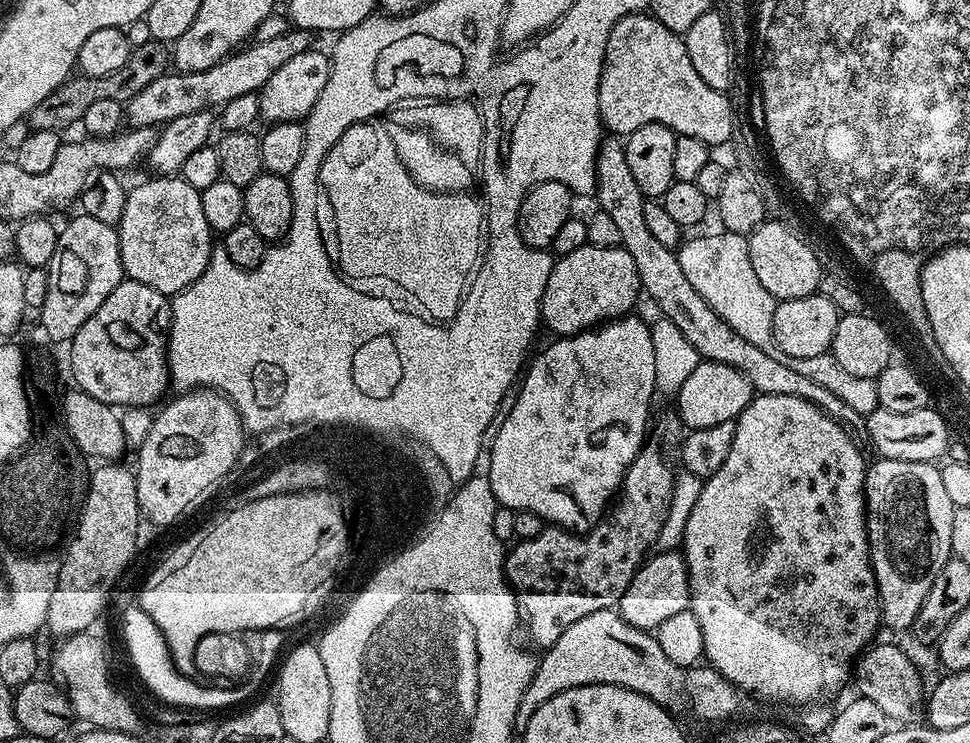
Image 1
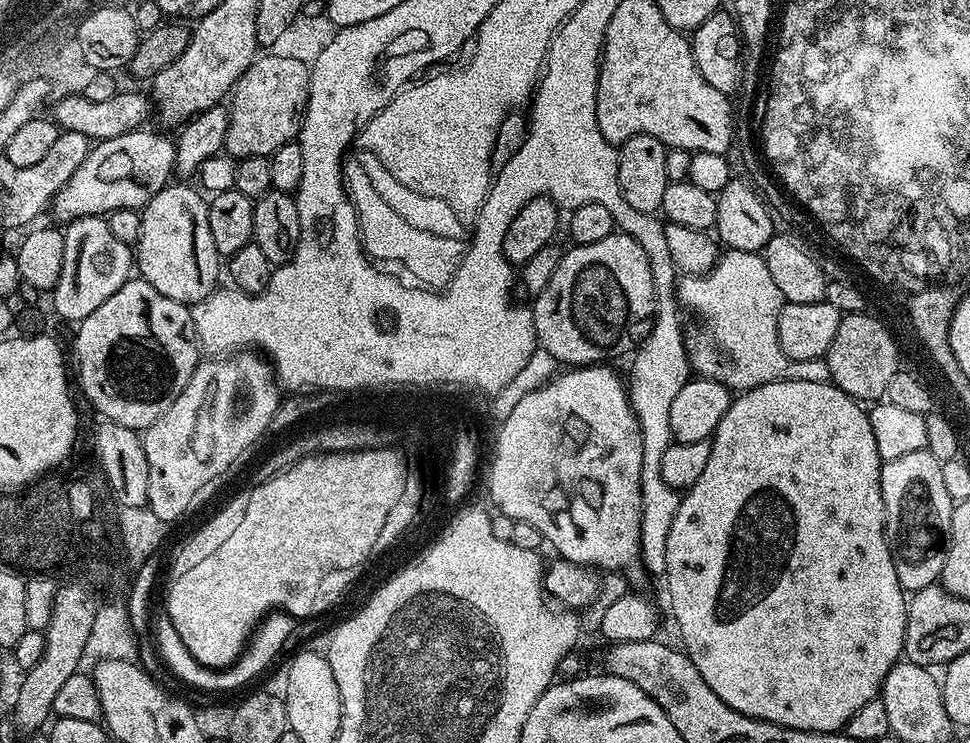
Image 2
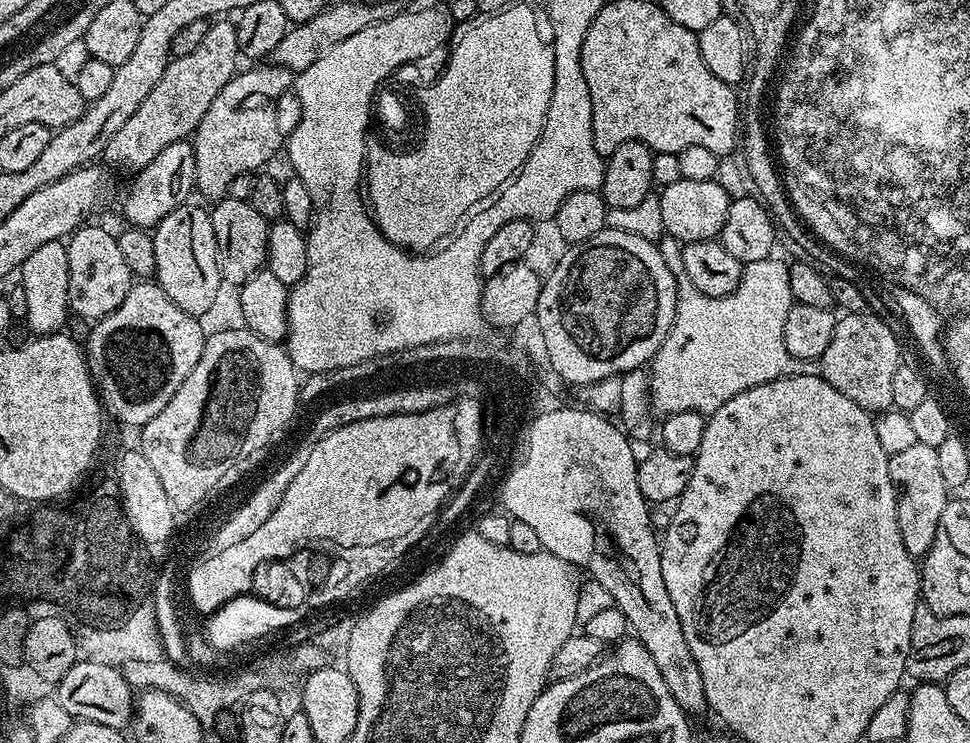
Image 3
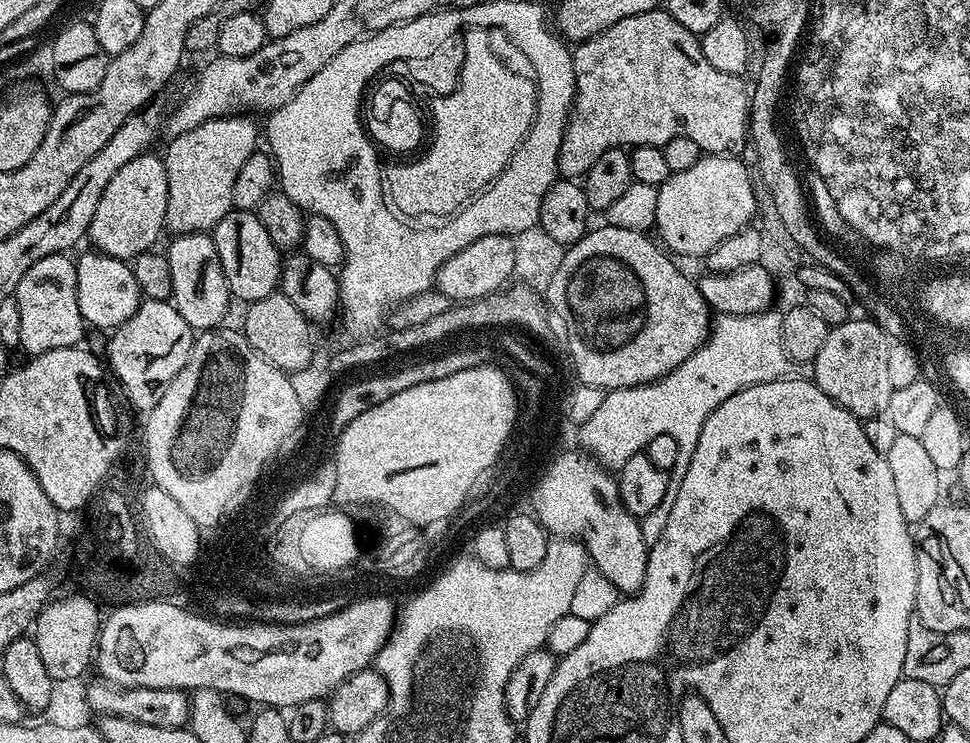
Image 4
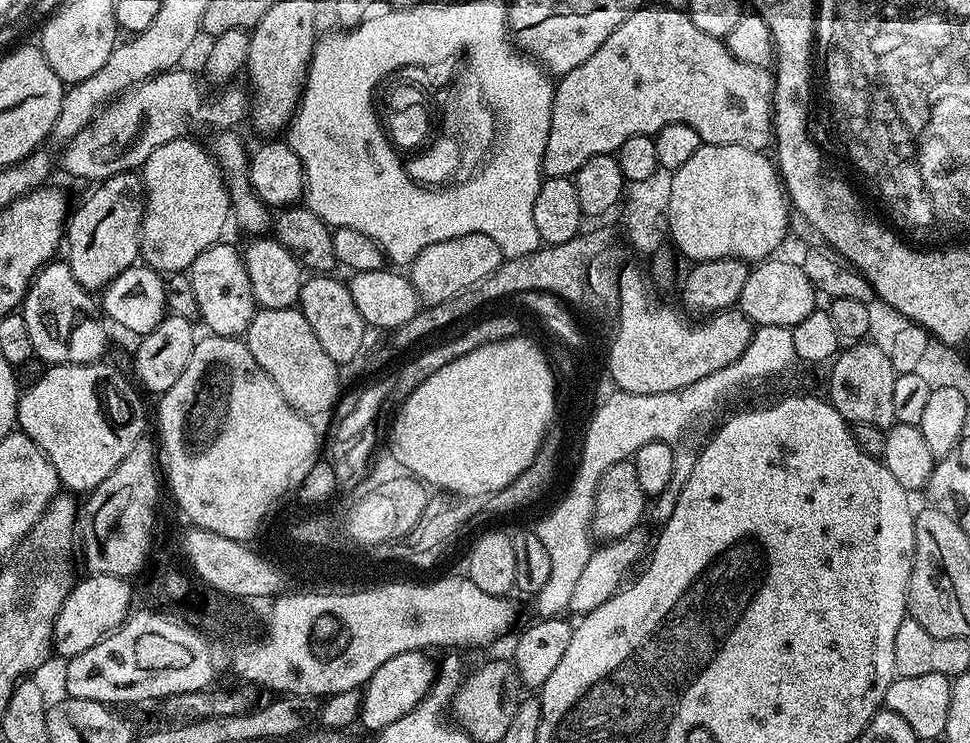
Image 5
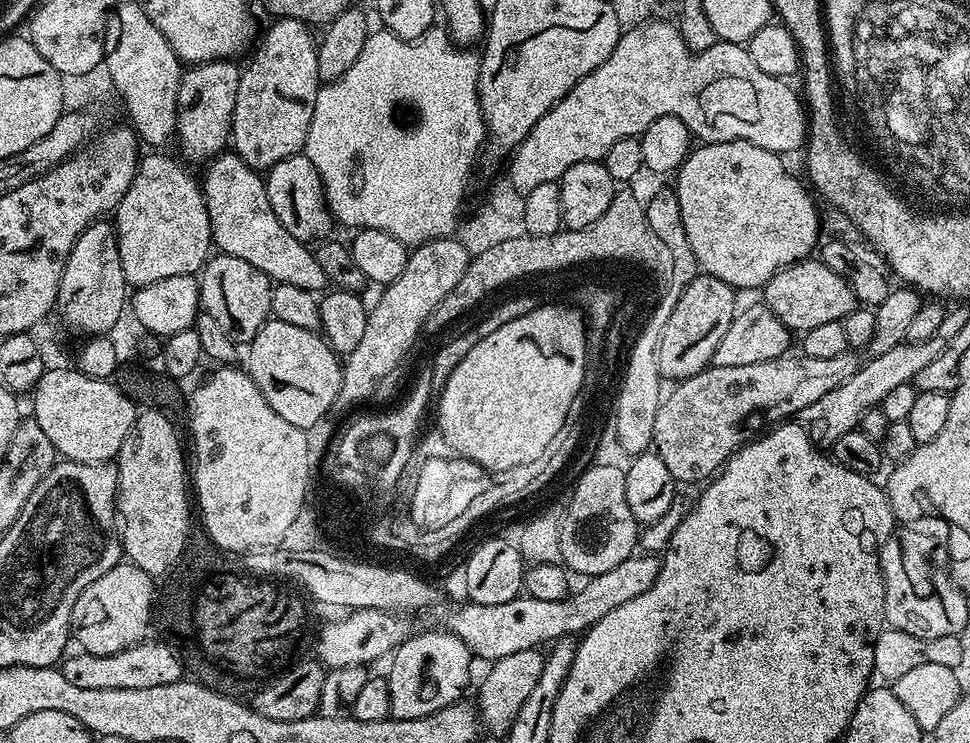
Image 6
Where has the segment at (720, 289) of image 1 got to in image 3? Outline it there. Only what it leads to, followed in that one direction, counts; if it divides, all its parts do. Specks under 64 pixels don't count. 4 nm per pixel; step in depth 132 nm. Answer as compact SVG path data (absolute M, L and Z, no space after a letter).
M665 234L660 237L658 247L666 266L670 266L670 270L676 276L676 317L670 326L670 334L666 334L662 346L650 361L652 407L657 413L711 414L718 410L718 406L730 402L730 398L742 394L748 388L790 376L820 375L819 360L794 358L794 354L786 350L786 342L782 338L782 330L786 326L786 314L790 314L794 303L787 263L783 264L782 261L776 260L777 258L769 258L745 264L740 285L733 292L722 298L710 298L694 290L690 278L686 278L680 253L681 241Z

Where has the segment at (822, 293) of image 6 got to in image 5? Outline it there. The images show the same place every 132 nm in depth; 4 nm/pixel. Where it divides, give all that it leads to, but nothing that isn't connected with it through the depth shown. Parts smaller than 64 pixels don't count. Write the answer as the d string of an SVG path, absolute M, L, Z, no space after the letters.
M769 258L757 263L749 271L746 286L742 286L742 294L738 301L738 311L753 325L765 328L766 326L782 326L791 328L802 318L817 311L818 293L816 288L806 278L803 267L799 263L791 264L788 260Z

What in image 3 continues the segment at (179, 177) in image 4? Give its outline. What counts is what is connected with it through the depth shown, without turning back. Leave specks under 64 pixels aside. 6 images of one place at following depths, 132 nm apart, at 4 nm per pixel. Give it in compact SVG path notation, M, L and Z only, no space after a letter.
M269 63L264 66L248 66L245 70L237 71L222 90L218 90L218 98L210 102L210 110L206 110L206 118L197 126L190 143L194 150L196 162L196 188L204 196L220 198L227 193L230 182L238 178L238 174L255 173L276 151L281 151L282 136L280 140L280 116L276 113L276 103L284 96L284 91L291 89L294 84L293 72L281 65Z

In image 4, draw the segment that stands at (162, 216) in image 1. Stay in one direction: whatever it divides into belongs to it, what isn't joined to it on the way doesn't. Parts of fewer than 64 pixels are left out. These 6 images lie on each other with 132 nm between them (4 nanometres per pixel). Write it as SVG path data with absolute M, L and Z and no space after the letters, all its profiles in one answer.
M185 232L177 235L176 240L166 255L173 278L171 303L176 305L178 314L186 318L186 322L194 330L219 328L225 323L224 315L228 312L228 279L224 276L222 262L218 258L218 250L214 246L208 232Z

